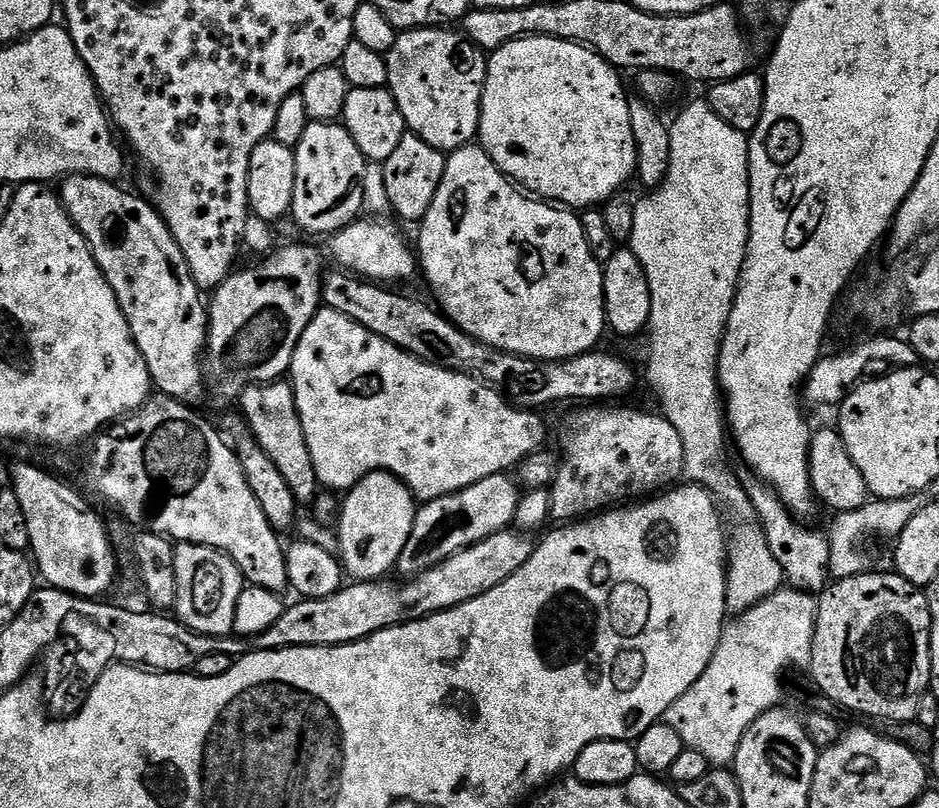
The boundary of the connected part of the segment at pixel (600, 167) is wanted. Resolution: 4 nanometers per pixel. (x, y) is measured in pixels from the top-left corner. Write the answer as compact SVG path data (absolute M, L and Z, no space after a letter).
M522 36L518 40L511 40L503 44L497 52L491 53L488 59L488 73L484 83L484 93L480 99L480 130L478 140L481 145L488 144L536 144L536 148L524 148L520 152L520 180L518 184L525 193L563 206L569 210L581 210L591 204L603 205L604 201L615 192L621 191L629 179L633 179L636 170L636 147L634 146L634 130L630 130L630 99L629 93L624 93L624 84L620 81L621 73L613 68L607 60L586 48L576 44L573 40L559 40L553 36Z

